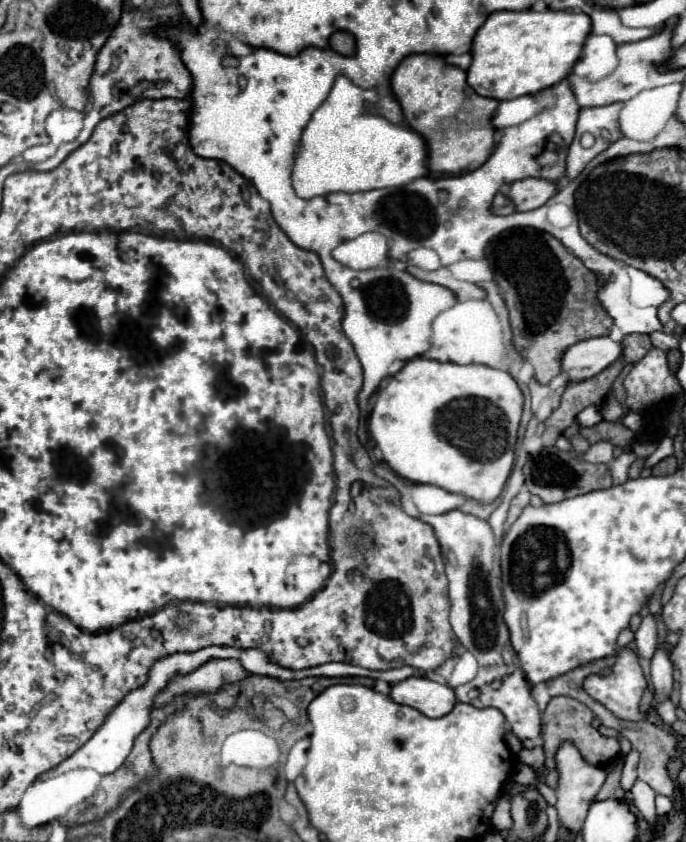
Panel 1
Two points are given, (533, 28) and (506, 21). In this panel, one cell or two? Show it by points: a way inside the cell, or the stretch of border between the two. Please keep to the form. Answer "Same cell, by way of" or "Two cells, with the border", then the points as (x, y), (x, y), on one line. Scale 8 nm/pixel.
Same cell, by way of (521, 21), (507, 19)

